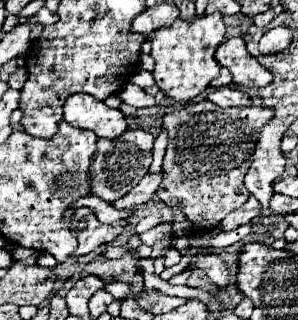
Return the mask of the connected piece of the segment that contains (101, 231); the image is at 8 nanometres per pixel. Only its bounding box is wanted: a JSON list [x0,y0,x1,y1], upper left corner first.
[71,207,127,257]

